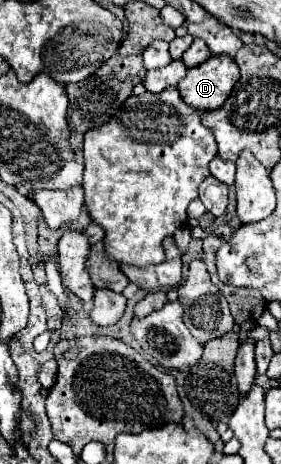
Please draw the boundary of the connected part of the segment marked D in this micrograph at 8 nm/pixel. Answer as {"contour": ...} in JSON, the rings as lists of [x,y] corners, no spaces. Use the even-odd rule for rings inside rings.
{"contour":[[[212,55],[202,65],[188,69],[186,77],[178,83],[178,91],[186,105],[210,111],[224,105],[238,79],[240,69],[232,57]]]}

